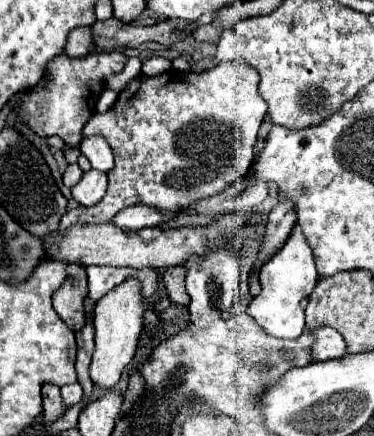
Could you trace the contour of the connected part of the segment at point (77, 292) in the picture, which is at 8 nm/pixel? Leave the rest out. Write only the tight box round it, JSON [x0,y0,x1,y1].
[52,264,88,332]

